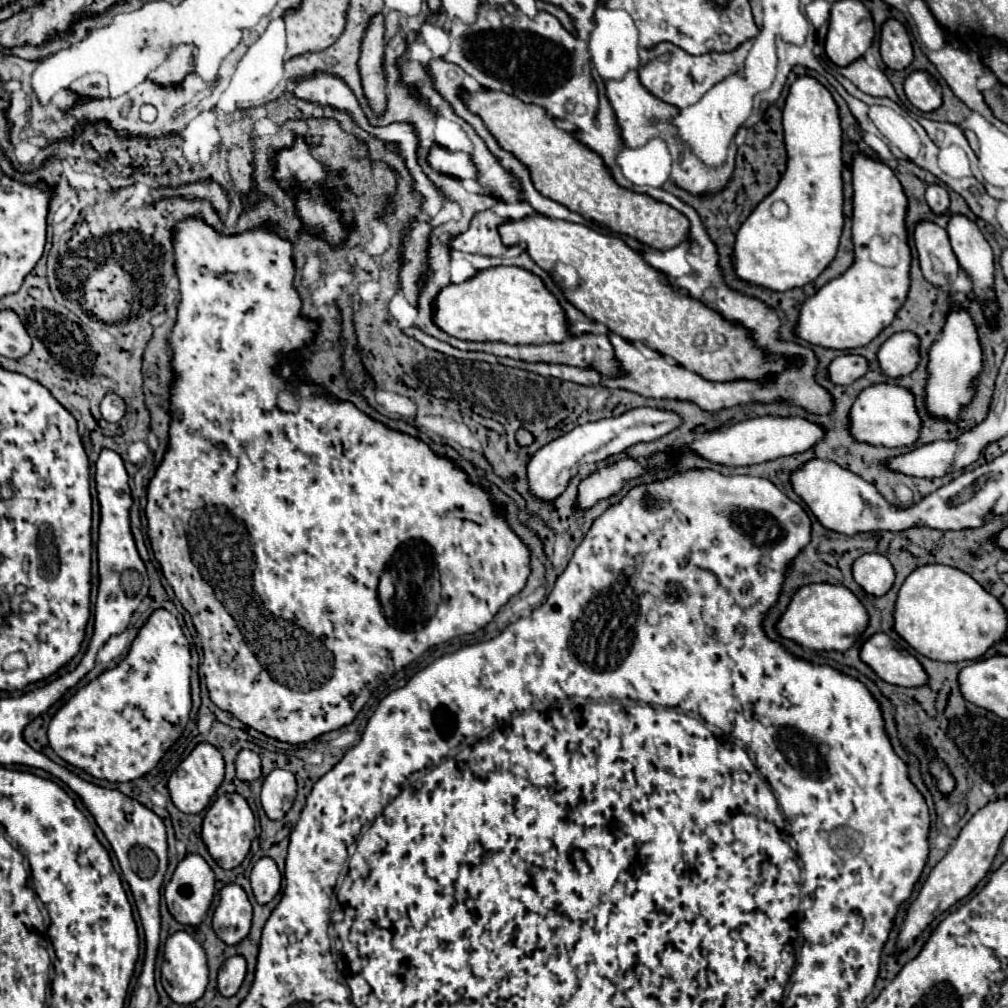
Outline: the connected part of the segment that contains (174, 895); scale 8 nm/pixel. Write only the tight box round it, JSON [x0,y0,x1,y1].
[164,853,214,925]

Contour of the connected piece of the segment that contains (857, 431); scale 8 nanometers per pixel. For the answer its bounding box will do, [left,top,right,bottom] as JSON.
[850,383,920,447]

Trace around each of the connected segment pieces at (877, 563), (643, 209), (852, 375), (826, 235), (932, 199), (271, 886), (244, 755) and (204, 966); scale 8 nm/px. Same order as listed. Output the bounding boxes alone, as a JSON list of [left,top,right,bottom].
[[854,553,894,597],[466,91,690,251],[830,355,868,385],[734,77,842,291],[926,185,950,215],[250,857,282,905],[236,749,260,781],[162,931,208,1005]]

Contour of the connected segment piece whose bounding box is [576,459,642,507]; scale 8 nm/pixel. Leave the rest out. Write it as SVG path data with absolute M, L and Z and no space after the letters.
M622 459L614 465L608 465L596 473L592 473L590 477L586 477L580 483L576 505L592 507L600 499L608 499L614 493L618 493L622 489L624 481L634 479L638 475L642 475L642 471L638 471L638 463L630 463L630 459Z

